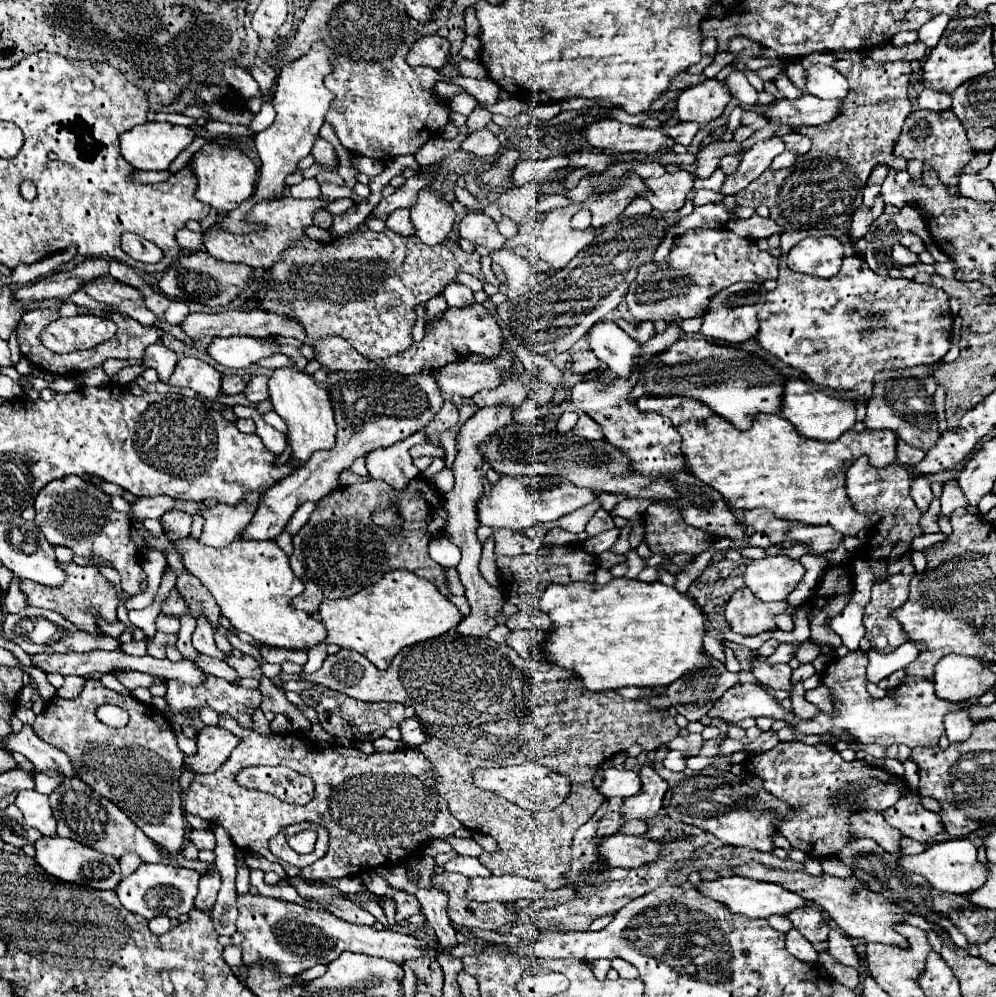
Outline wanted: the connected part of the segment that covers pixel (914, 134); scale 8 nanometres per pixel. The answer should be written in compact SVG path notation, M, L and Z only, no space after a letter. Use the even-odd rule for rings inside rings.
M916 110L912 112L902 128L902 134L894 146L894 154L904 156L906 160L916 158L934 168L940 180L946 186L957 186L962 168L972 158L972 148L966 138L966 130L962 122L954 116L952 110L948 112L930 112L930 110Z

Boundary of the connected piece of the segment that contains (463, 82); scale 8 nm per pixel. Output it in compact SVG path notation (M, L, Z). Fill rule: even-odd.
M456 76L456 78L450 78L450 82L462 86L462 88L464 88L468 94L472 94L480 104L496 104L496 102L498 102L500 88L498 88L490 78L476 80L476 78Z

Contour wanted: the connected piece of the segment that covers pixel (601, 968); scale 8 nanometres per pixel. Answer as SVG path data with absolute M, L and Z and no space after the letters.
M594 960L594 962L590 962L590 966L592 966L594 976L600 978L600 980L604 980L606 974L608 974L608 970L612 968L612 966L610 966L610 960Z

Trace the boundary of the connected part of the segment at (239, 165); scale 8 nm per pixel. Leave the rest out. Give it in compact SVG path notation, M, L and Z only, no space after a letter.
M208 142L190 158L188 166L194 170L194 174L198 178L196 198L222 212L230 212L230 210L238 208L254 192L256 164L238 148L222 146L218 142Z

